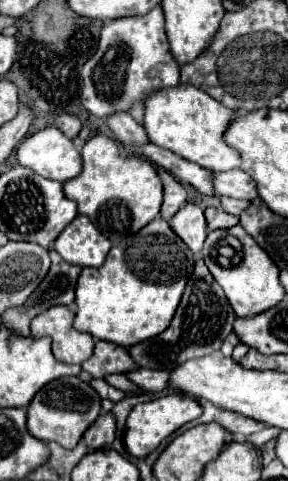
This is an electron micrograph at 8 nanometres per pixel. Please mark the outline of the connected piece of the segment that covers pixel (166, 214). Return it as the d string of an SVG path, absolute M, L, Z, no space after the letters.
M158 168L158 176L160 176L162 184L164 184L164 202L162 202L160 216L168 222L186 204L186 190L164 168Z

